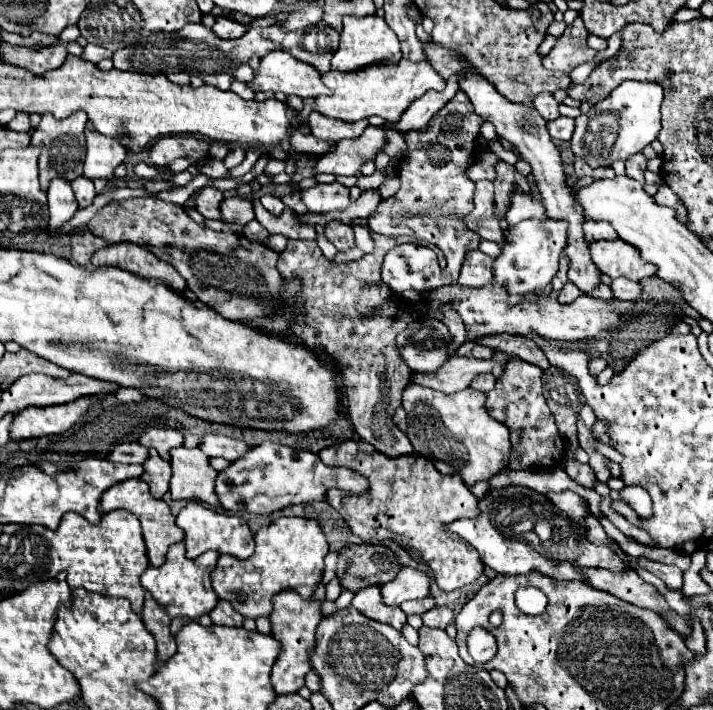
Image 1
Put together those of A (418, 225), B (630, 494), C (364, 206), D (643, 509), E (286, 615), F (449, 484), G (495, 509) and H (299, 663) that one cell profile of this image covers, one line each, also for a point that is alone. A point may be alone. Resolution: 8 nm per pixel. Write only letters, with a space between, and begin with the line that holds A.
A
B D
C
E H
F
G

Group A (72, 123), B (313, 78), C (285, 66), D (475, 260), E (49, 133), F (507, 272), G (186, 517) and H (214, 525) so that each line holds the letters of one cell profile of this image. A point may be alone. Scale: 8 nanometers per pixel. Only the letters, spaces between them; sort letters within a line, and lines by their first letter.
A E
B C
D
F
G H

